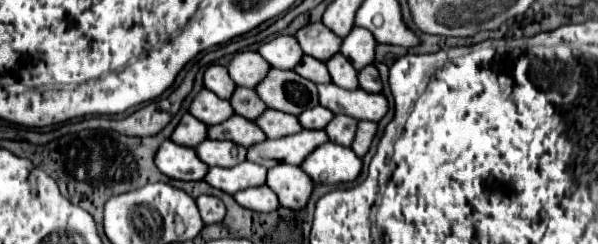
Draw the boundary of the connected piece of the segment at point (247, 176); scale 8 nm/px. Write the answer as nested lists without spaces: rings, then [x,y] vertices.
[[[242,161],[230,169],[224,167],[210,167],[204,181],[216,189],[222,189],[224,193],[234,195],[234,191],[256,187],[266,183],[266,167],[250,161]]]

